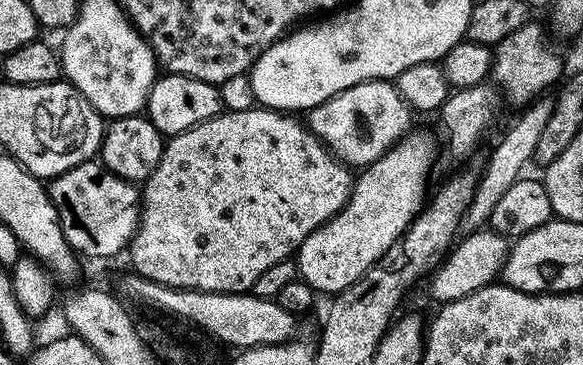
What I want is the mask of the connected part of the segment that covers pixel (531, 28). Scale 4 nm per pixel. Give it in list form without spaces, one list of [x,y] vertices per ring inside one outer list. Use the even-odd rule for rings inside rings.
[[[530,19],[526,25],[519,27],[519,31],[514,31],[512,35],[507,35],[507,39],[492,46],[492,84],[496,86],[504,100],[506,97],[511,104],[517,105],[516,107],[524,107],[536,101],[538,97],[549,91],[553,84],[556,86],[562,80],[561,57],[557,54],[556,47],[549,42],[550,34],[546,26],[542,25],[537,19]]]

